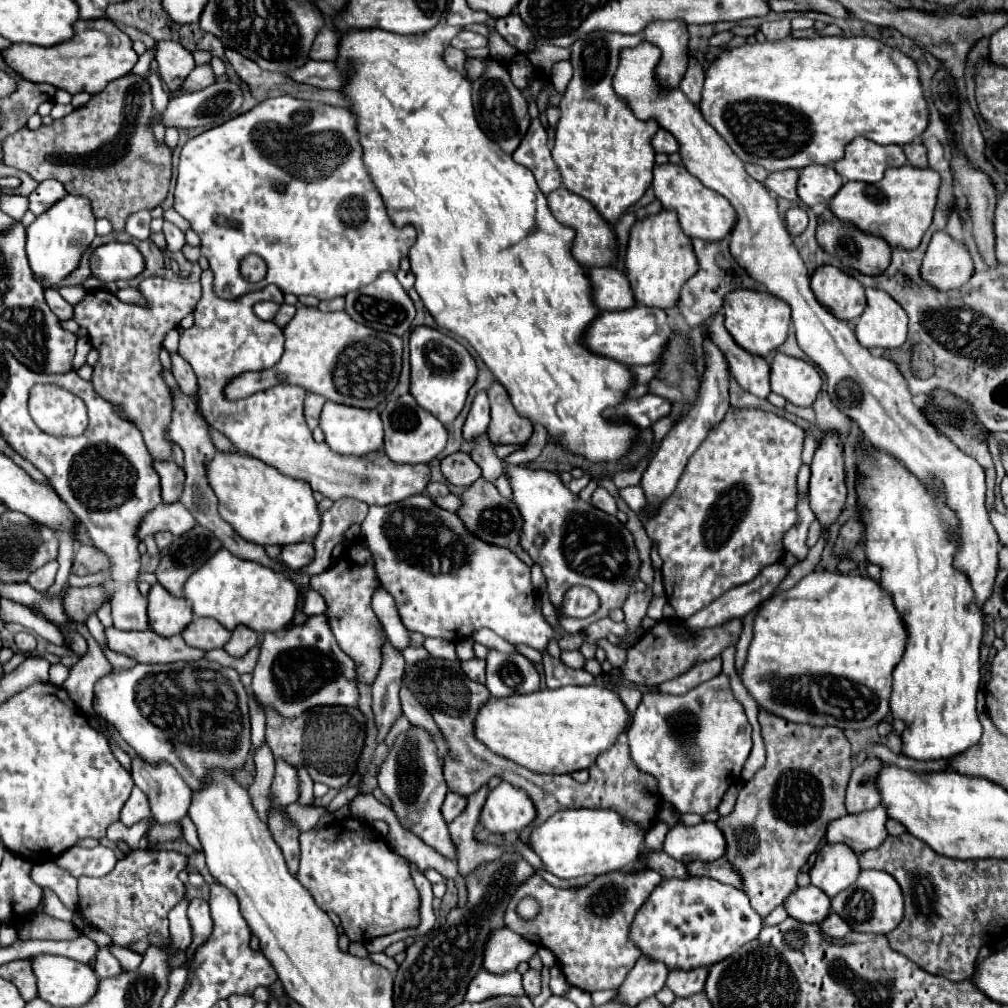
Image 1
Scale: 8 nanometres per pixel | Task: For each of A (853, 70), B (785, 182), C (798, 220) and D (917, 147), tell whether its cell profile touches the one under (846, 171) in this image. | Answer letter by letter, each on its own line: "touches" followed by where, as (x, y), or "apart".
A: touches (866, 138)
B: apart
C: apart
D: touches (904, 154)

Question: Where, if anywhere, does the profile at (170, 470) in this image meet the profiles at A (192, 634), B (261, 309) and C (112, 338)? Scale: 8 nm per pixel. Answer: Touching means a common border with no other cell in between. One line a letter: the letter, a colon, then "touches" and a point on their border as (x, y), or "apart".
A: apart
B: apart
C: touches (162, 460)

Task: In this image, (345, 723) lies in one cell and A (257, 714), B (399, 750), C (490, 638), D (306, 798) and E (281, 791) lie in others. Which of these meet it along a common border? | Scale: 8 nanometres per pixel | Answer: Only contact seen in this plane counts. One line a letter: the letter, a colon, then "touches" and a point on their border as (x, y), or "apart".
A: touches (265, 726)
B: apart
C: apart
D: touches (306, 772)
E: touches (286, 762)

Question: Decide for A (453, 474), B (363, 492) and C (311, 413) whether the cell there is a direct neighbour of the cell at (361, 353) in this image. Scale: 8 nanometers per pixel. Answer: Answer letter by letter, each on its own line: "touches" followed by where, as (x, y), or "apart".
A: apart
B: touches (264, 369)
C: touches (319, 393)

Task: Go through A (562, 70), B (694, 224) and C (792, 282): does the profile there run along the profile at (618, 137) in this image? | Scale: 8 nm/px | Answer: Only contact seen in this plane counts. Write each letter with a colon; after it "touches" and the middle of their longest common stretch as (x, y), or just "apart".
A: touches (572, 75)
B: touches (652, 175)
C: touches (655, 75)

